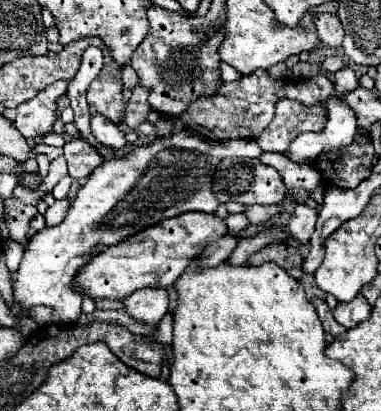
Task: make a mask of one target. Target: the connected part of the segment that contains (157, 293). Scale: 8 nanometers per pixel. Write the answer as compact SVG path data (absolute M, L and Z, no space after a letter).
M165 288L137 290L123 302L123 306L129 312L129 316L133 316L137 322L143 322L147 326L157 326L161 318L169 312Z

